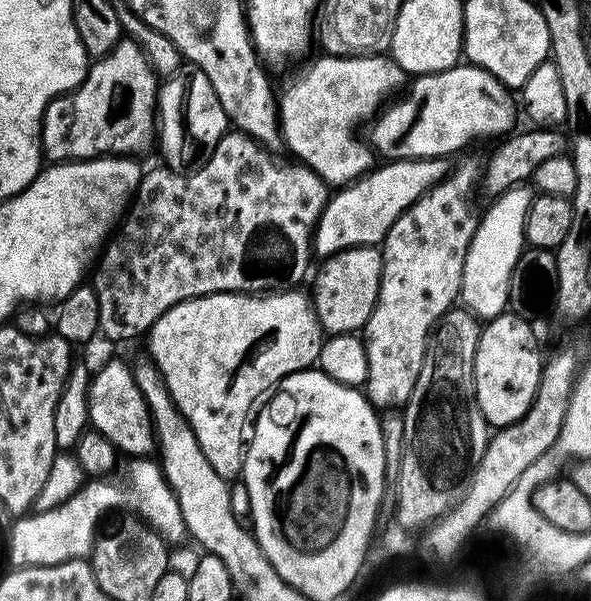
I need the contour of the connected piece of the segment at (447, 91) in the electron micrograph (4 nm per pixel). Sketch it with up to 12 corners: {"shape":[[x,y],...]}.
{"shape":[[471,64],[413,77],[375,119],[388,160],[448,158],[517,125]]}

